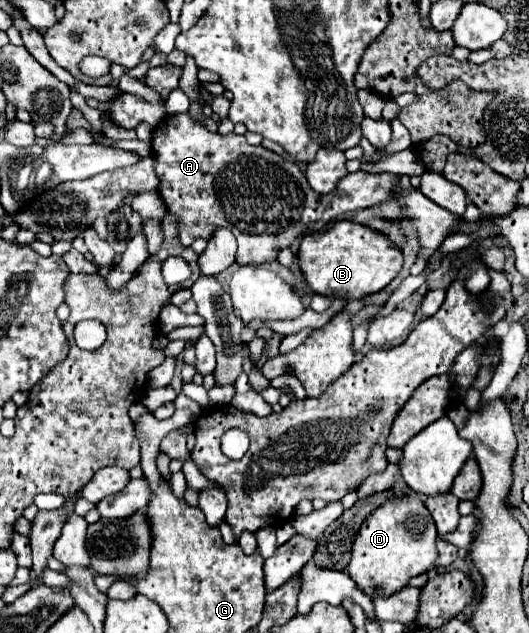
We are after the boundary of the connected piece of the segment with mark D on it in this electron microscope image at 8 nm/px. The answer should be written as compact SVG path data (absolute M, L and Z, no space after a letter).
M416 495L388 499L360 525L352 545L348 575L366 595L388 597L406 587L412 577L434 571L434 561L438 557L436 539L438 533L434 519L430 517L422 499L418 499Z

